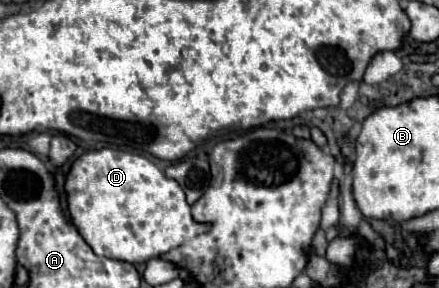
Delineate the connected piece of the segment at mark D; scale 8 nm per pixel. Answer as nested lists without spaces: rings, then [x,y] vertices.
[[[101,148],[93,152],[85,152],[79,156],[65,178],[67,192],[67,210],[73,226],[83,236],[83,240],[93,248],[95,254],[107,256],[113,260],[125,262],[147,262],[157,258],[171,248],[177,248],[187,236],[197,236],[207,232],[207,224],[199,224],[191,218],[191,206],[185,202],[185,192],[175,180],[169,180],[153,162],[145,156]]]

